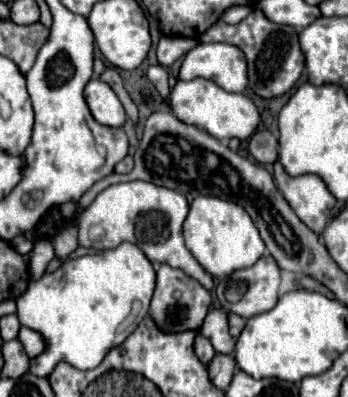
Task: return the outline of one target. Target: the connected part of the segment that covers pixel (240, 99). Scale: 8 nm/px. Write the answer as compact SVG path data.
M195 78L189 82L177 80L177 84L173 86L167 98L167 106L181 122L199 126L207 130L211 136L215 136L217 140L229 140L229 138L245 140L255 132L259 124L259 112L245 94L227 92L219 88L215 82L205 80L205 78Z

